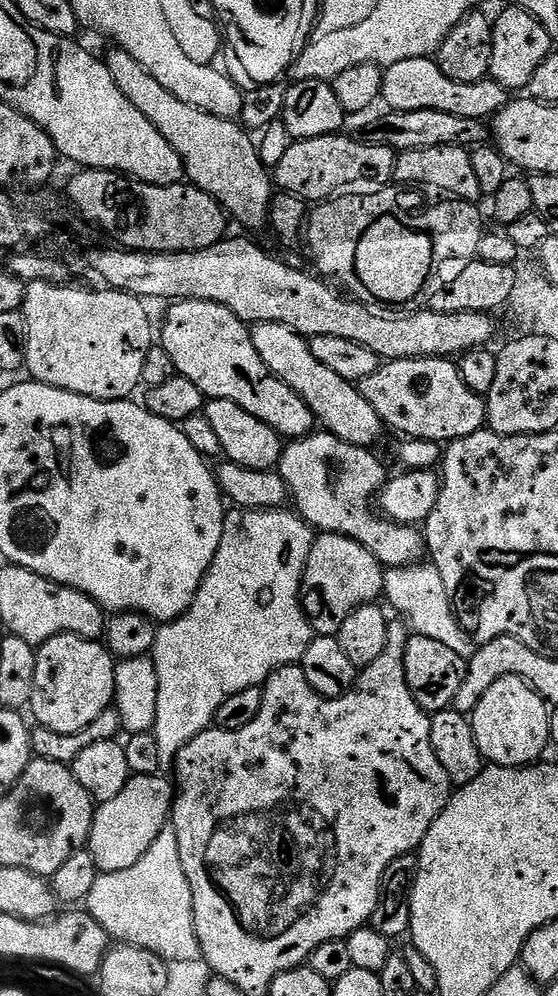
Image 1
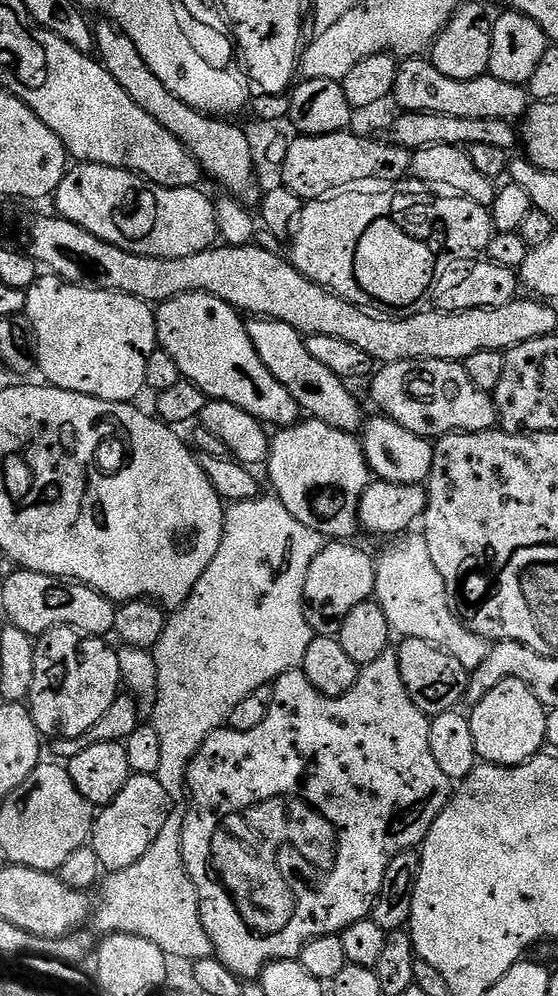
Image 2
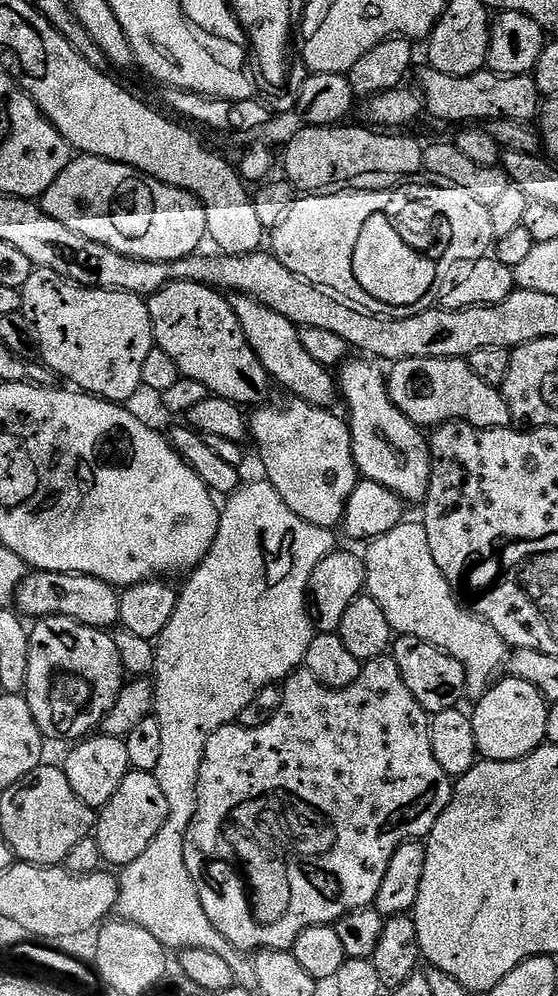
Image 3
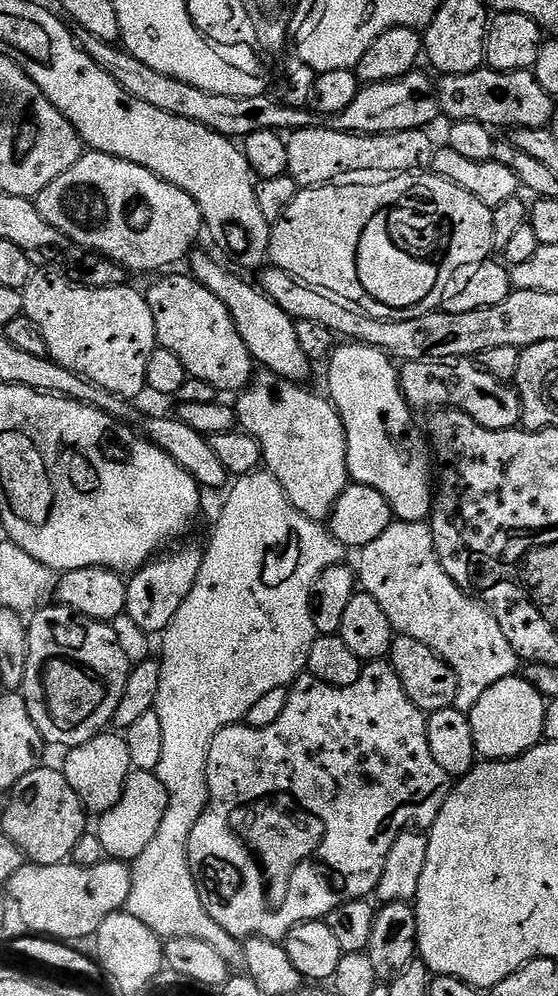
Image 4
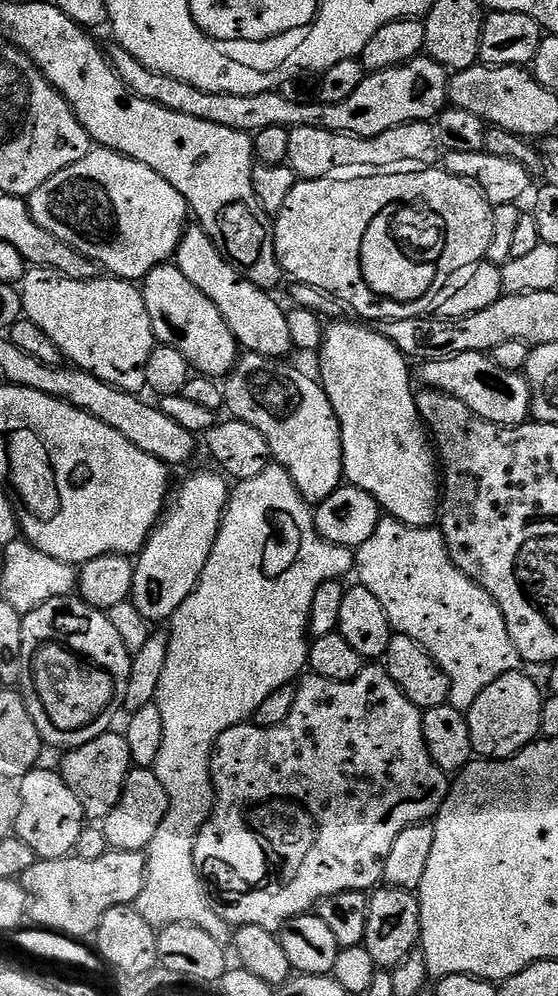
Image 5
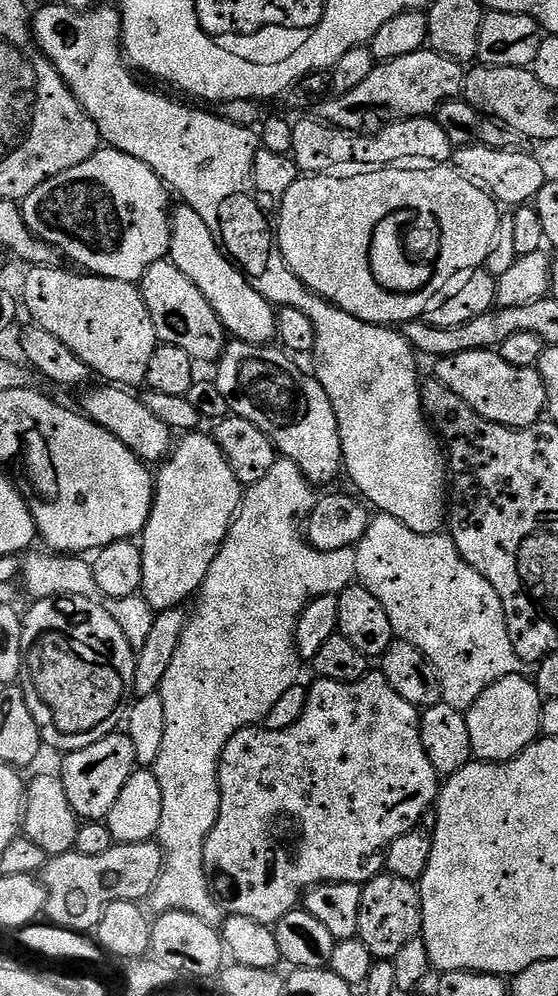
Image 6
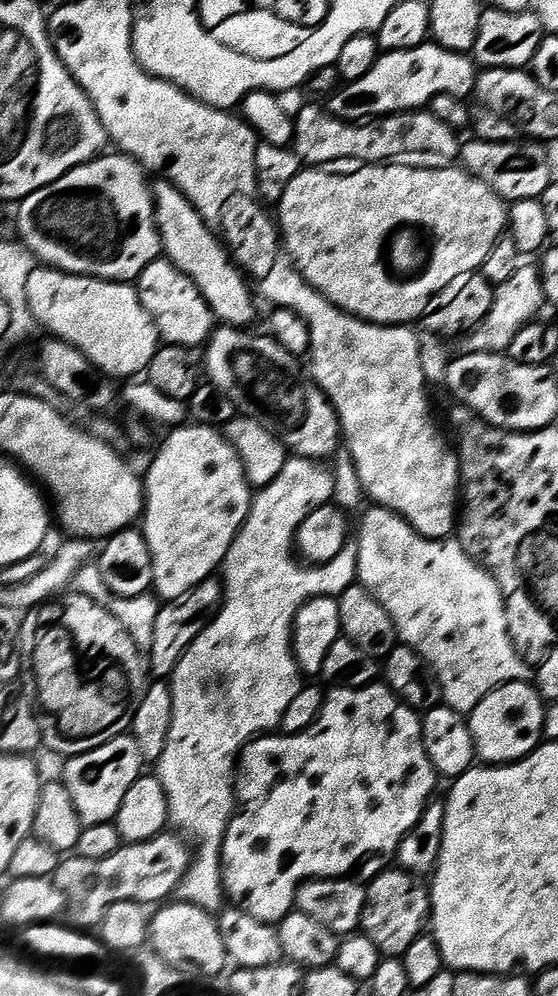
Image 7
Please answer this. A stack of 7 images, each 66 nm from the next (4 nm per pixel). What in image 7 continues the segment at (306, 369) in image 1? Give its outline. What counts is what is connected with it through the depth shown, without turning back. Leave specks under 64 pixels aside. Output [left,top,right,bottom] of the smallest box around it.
[154,182,256,329]

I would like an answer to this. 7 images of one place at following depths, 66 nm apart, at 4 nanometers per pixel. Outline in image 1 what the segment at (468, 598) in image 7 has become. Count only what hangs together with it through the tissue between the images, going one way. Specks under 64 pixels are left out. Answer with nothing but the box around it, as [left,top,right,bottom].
[382,562,472,658]

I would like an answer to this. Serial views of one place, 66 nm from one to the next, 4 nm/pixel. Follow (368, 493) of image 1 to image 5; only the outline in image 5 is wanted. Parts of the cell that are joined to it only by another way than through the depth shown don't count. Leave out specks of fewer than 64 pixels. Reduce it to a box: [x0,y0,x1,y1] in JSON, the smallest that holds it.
[222,352,345,506]

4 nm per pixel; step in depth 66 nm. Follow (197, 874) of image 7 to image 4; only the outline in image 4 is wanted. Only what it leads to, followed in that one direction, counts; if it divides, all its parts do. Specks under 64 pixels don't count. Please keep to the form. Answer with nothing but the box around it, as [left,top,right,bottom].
[126,470,346,974]

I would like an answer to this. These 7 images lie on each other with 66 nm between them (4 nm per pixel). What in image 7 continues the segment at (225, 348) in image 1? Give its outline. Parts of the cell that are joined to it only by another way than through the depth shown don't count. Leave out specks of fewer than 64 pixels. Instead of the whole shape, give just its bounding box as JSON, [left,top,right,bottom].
[134,258,214,350]

